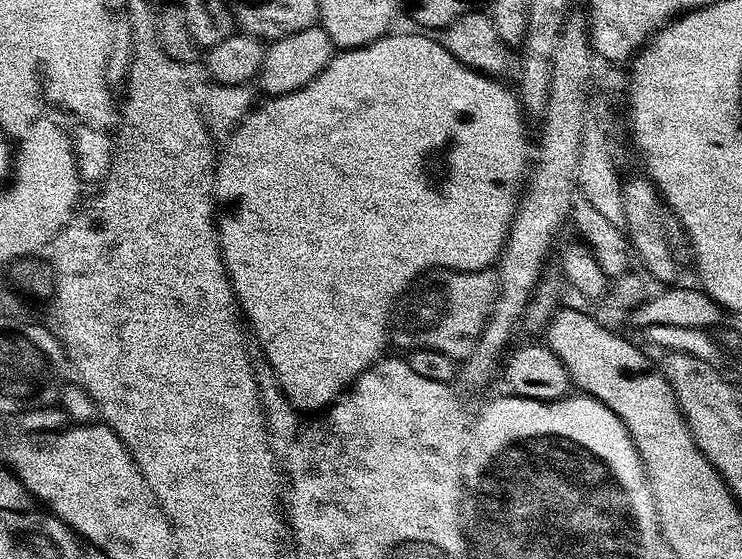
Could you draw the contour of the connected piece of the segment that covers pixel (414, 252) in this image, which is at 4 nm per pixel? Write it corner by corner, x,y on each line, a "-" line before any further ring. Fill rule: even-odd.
389,34
389,35
386,35
386,36
384,36
384,37
383,37
383,38
381,38
381,40
375,40
375,41
374,41
374,43
373,43
373,44
366,44
366,45
364,45
364,47
362,47
362,48
349,48
349,49
347,49
347,50
340,50
340,51
337,51
337,52
336,52
336,53
335,53
335,55
333,55
333,57
332,57
332,59
331,59
331,60
329,60
329,61
328,61
328,65
326,65
326,67
325,67
325,68
323,68
323,69
322,69
322,70
321,70
321,72
320,72
320,73
319,73
319,74
317,74
317,76
315,76
315,77
314,77
314,78
313,78
313,79
312,79
312,80
311,80
311,81
310,81
310,82
306,82
306,86
302,86
302,87
301,87
301,88
299,88
299,89
298,89
298,90
294,90
294,91
293,91
293,92
291,92
291,93
290,93
290,94
282,94
282,95
281,95
281,96
274,96
274,97
271,97
271,98
268,98
268,99
265,99
265,100
264,100
264,101
263,101
263,102
264,102
264,103
265,103
265,104
264,104
264,105
262,105
262,106
261,106
261,108
260,108
260,105
259,105
259,106
256,106
256,107
253,107
253,109
252,109
252,111
251,111
251,112
249,112
249,113
248,113
248,115
247,115
247,116
245,116
245,118
244,118
244,120
243,120
243,122
241,122
241,123
240,123
240,124
239,124
239,125
238,125
238,126
237,126
237,127
236,127
236,128
235,128
235,130
233,130
233,132
231,132
231,134
230,134
230,135
229,135
229,136
228,136
228,137
227,137
227,139
225,139
225,140
228,140
228,141
226,141
226,142
225,142
225,144
224,144
224,149
222,149
222,150
221,150
221,149
219,149
219,152
218,152
218,159
217,159
217,162
216,162
216,194
215,194
215,197
214,197
214,212
215,212
215,218
216,218
216,234
217,234
217,236
219,236
219,237
220,237
220,253
222,253
222,255
224,255
224,265
225,265
225,266
226,266
226,270
227,270
227,271
228,271
228,280
229,280
229,281
230,281
230,283
231,283
231,284
232,284
232,289
233,289
233,290
235,290
235,291
236,291
236,303
237,303
237,305
238,305
238,308
239,308
239,311
240,311
240,312
241,312
241,313
242,313
242,316
243,316
243,319
244,319
244,320
245,320
245,321
246,321
246,324
247,324
247,320
246,320
246,319
248,319
248,324
249,324
249,326
250,326
250,327
252,327
252,332
253,332
253,333
252,333
252,332
251,332
251,335
252,335
252,336
253,336
253,337
255,337
255,339
256,339
256,340
257,340
257,341
258,341
258,343
259,343
259,346
260,346
260,348
261,348
261,349
262,349
262,350
263,350
263,352
264,352
264,357
265,357
265,358
267,358
267,360
268,360
268,361
269,361
269,362
270,362
270,366
271,366
271,367
272,367
272,371
273,371
273,372
275,372
275,374
276,374
276,380
277,380
277,382
278,382
278,383
279,383
279,384
280,384
280,388
281,388
281,390
283,390
283,391
284,391
284,394
285,394
285,396
287,396
287,398
288,398
288,400
289,400
289,402
290,402
290,403
291,403
291,404
293,404
293,405
294,405
294,407
296,407
296,409
298,409
298,410
299,410
299,411
300,411
300,412
301,412
301,413
304,413
304,412
312,412
312,413
308,413
308,414
316,414
316,413
319,413
319,412
320,412
320,411
321,411
321,410
323,410
323,409
325,409
325,408
327,408
327,407
328,407
328,405
329,405
329,404
331,404
331,403
332,403
332,401
333,401
333,400
335,400
335,399
336,399
336,397
337,397
337,396
339,396
339,395
341,395
341,393
343,393
343,392
344,392
344,391
345,391
345,389
347,389
347,388
348,388
348,387
349,387
349,385
351,385
351,383
352,383
352,381
354,381
354,380
356,380
356,379
358,379
358,377
360,377
360,375
362,375
362,374
363,374
363,373
364,373
364,371
366,371
366,370
367,370
367,368
370,368
370,367
372,367
372,365
373,365
373,364
375,364
375,363
376,363
376,361
377,361
377,360
379,360
379,359
381,359
381,357
383,357
383,356
384,356
384,355
385,355
385,352
384,352
384,343
385,343
385,344
386,344
386,345
387,345
387,344
388,344
388,343
389,343
389,340
390,340
390,317
391,317
391,316
392,316
392,315
393,315
393,312
394,312
394,305
395,305
395,304
396,304
396,303
397,303
397,301
399,301
399,300
400,300
400,299
401,299
401,297
403,297
403,295
404,295
404,293
405,293
405,292
407,292
407,291
408,291
408,289
409,289
409,287
410,287
410,285
411,285
411,284
412,284
412,283
413,283
413,281
415,281
415,280
416,280
416,279
417,279
417,278
419,278
419,277
421,277
421,276
423,276
423,275
424,275
424,273
425,273
425,272
427,272
427,271
429,271
429,270
431,270
431,269
434,269
434,268
450,268
450,269
452,269
452,271
454,271
454,272
482,272
482,271
485,271
485,270
488,270
488,269
491,269
491,268
492,268
492,267
493,267
493,265
495,265
495,264
496,264
496,263
497,263
497,261
499,261
499,259
500,259
500,253
501,253
501,252
503,252
503,250
504,250
504,242
505,242
505,240
507,240
507,238
508,238
508,226
509,226
509,224
511,224
511,223
512,223
512,214
513,214
513,212
515,212
515,210
516,210
516,206
517,206
517,203
518,203
518,193
519,193
519,192
520,192
520,191
521,191
521,188
522,188
522,181
523,181
523,180
524,180
524,179
525,179
525,176
526,176
526,165
527,165
527,164
528,164
528,163
529,163
529,160
530,160
530,140
529,140
529,144
528,144
528,136
527,136
527,134
526,134
526,133
524,133
524,120
525,120
525,121
526,121
526,116
525,116
525,113
524,113
524,112
523,112
523,111
522,111
522,109
521,109
521,107
520,107
520,101
519,101
519,99
518,99
518,96
517,96
517,93
516,93
516,92
515,92
515,91
513,91
513,89
512,89
512,92
511,92
511,90
510,90
510,89
508,89
508,88
507,88
507,86
506,86
506,85
504,85
504,84
499,84
499,83
500,83
500,82
501,82
501,81
500,81
500,80
499,80
499,79
496,79
496,78
493,78
493,77
491,77
491,76
485,76
485,75
484,75
484,73
482,73
482,72
476,72
476,71
475,71
475,70
473,70
473,68
467,68
467,67
466,67
466,66
465,66
465,65
464,65
464,64
463,64
463,63
462,63
462,62
458,62
458,61
457,61
457,60
456,60
456,59
455,59
455,58
454,58
454,54
450,54
450,53
449,53
449,52
447,52
447,51
446,51
446,50
445,50
445,49
444,49
444,45
443,45
443,43
441,43
441,41
440,41
440,40
439,40
439,39
436,39
436,40
431,40
431,38
430,38
430,37
428,37
428,36
431,36
431,35
428,35
428,34
420,34
420,35
424,35
424,36
395,36
395,34

